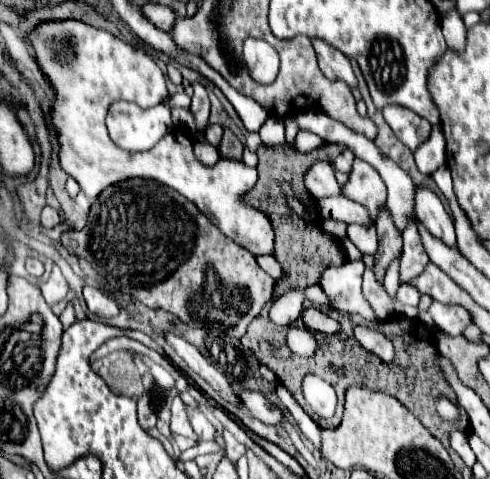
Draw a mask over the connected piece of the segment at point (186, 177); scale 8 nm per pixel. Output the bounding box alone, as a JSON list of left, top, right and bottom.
[29,21,275,253]

